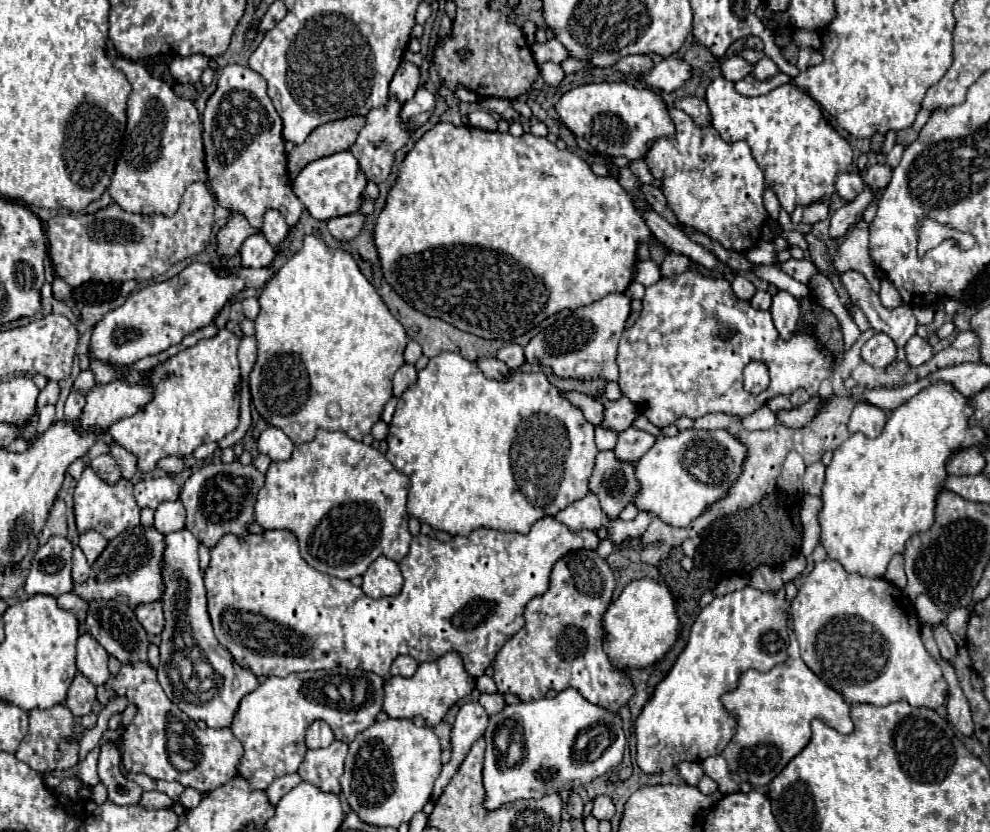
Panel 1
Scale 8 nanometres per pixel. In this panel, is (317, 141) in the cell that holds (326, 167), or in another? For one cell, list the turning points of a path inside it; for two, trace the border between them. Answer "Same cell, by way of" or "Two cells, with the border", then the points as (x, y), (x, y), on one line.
Two cells, with the border (291, 180), (294, 180), (308, 163), (328, 155), (333, 155), (334, 153), (339, 153), (340, 151), (350, 150)

